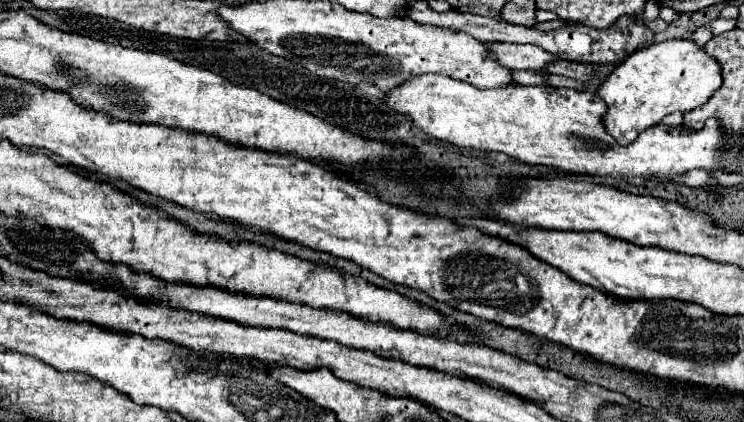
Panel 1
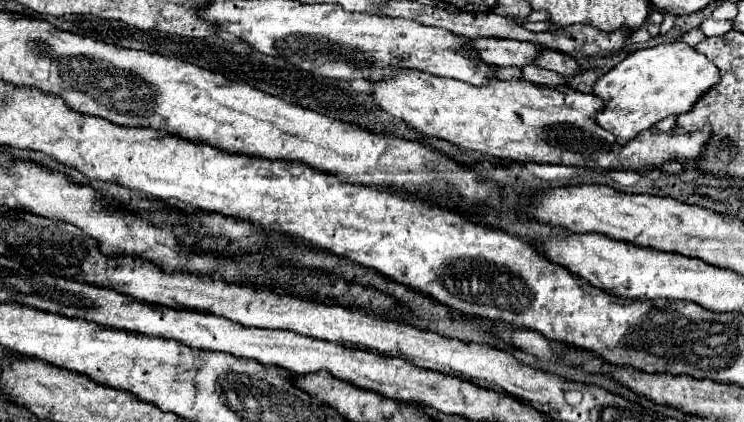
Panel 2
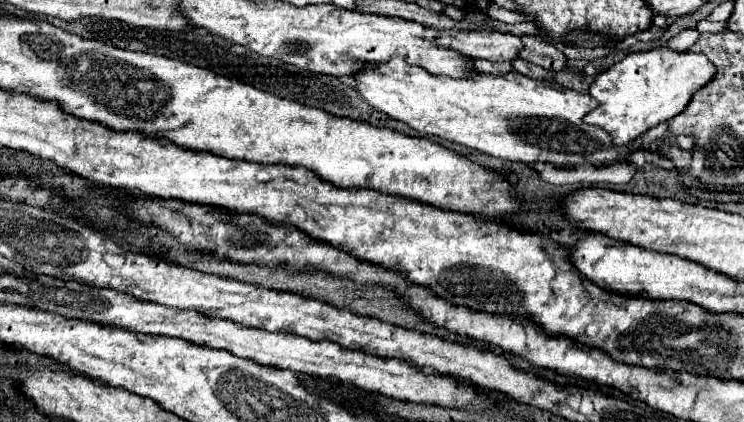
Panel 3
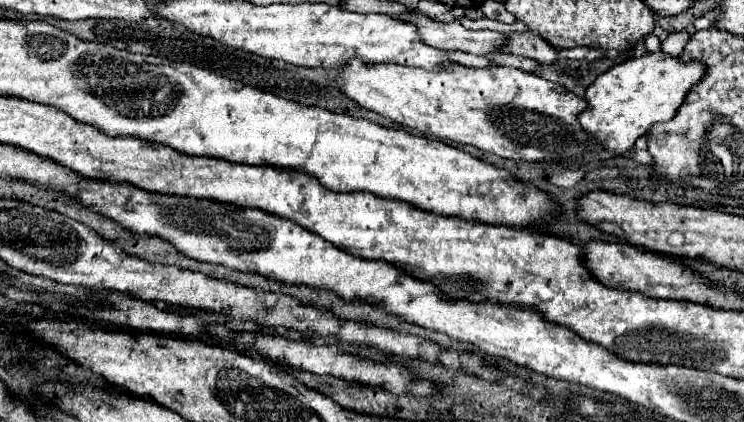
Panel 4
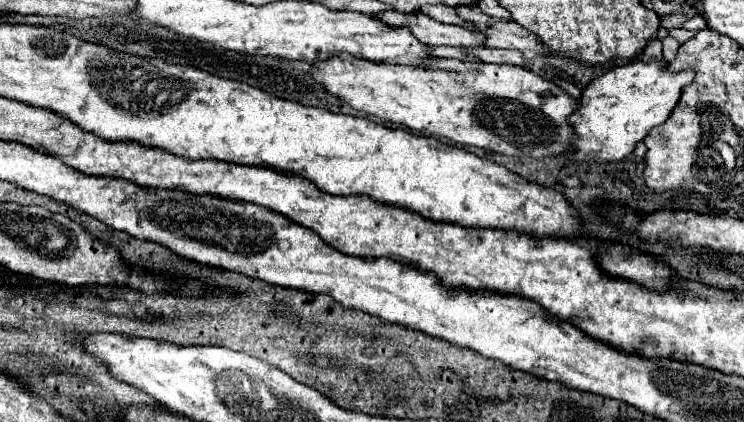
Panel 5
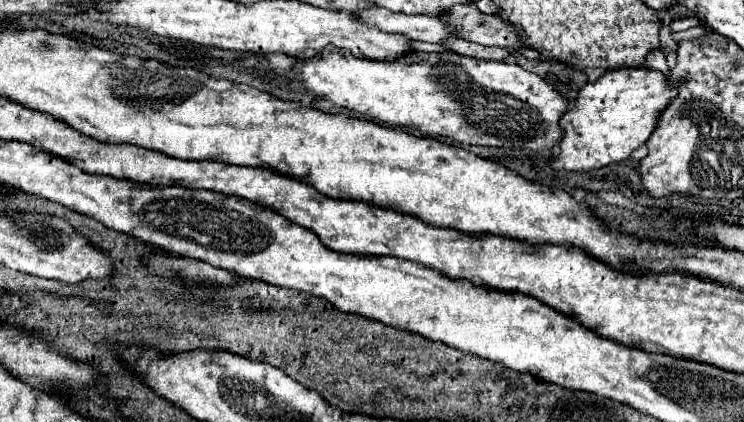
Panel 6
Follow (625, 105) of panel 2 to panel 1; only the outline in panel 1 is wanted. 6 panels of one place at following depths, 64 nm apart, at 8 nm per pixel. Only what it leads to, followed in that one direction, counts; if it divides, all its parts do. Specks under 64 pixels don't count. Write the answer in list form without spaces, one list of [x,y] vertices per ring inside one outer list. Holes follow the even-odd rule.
[[[666,40],[660,44],[650,44],[646,48],[636,50],[630,54],[624,62],[620,62],[614,72],[600,84],[598,96],[606,102],[608,112],[604,116],[604,128],[616,138],[618,144],[626,146],[638,138],[638,134],[650,126],[656,126],[666,114],[672,112],[690,112],[702,102],[708,100],[722,84],[720,66],[714,58],[710,58],[706,52],[702,52],[700,46],[696,46],[692,40]]]

